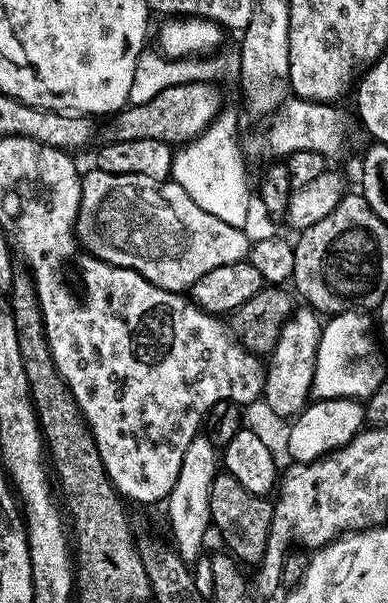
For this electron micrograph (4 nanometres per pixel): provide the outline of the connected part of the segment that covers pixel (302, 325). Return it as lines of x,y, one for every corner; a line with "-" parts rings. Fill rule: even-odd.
299,306
291,313
291,317
283,323
281,334
277,338
277,346
271,351
269,359
265,364
265,375
263,377
262,403
267,403
267,408
275,416
289,416
295,418
303,412
309,404
311,387
313,386
313,374
315,373
315,359
317,358
317,346
321,342
324,321
320,313
310,306

